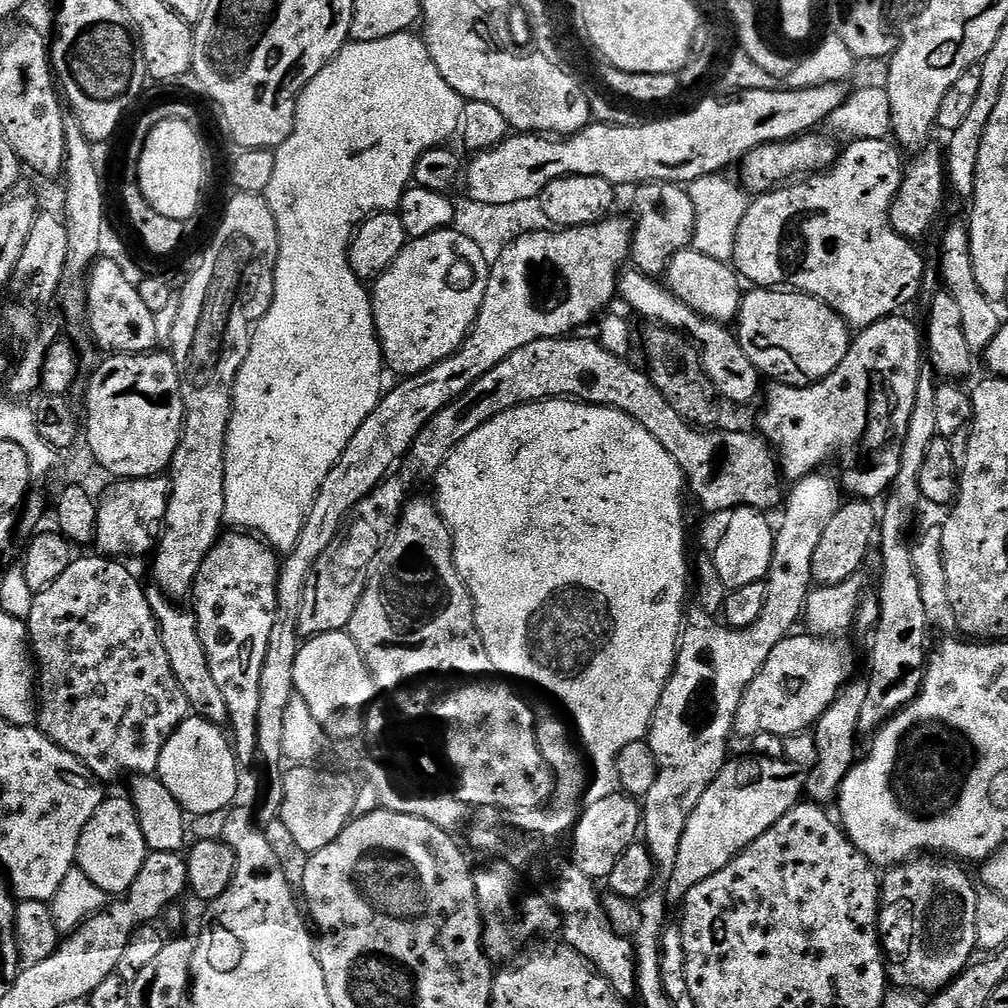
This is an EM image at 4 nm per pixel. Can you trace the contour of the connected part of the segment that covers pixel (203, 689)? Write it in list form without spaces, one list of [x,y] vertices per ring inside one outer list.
[[[152,590],[148,592],[148,601],[152,604],[152,612],[160,623],[160,637],[166,646],[166,654],[170,658],[170,666],[178,678],[178,686],[186,694],[189,705],[205,720],[221,726],[229,723],[226,698],[222,698],[222,690],[218,690],[218,682],[214,682],[214,674],[210,670],[210,662],[206,650],[202,646],[202,638],[196,625],[195,615],[191,611],[183,612],[183,607],[169,600],[164,592]]]

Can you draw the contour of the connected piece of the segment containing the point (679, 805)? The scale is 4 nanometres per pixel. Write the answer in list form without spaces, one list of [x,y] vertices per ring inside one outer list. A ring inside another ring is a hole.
[[[813,474],[797,481],[787,493],[786,503],[782,508],[784,517],[781,518],[780,524],[778,520],[776,553],[772,559],[772,568],[766,577],[768,601],[758,622],[754,622],[754,626],[749,628],[730,628],[715,615],[703,610],[687,613],[680,653],[676,656],[676,669],[664,688],[664,694],[656,708],[656,719],[652,721],[650,729],[650,745],[658,763],[658,775],[642,800],[642,840],[661,869],[675,869],[682,856],[680,843],[688,826],[688,819],[702,802],[708,787],[720,777],[724,765],[729,763],[728,739],[734,736],[736,715],[746,690],[754,682],[754,678],[758,678],[762,666],[766,666],[774,646],[793,635],[795,628],[792,627],[799,620],[801,623],[805,615],[808,596],[814,590],[814,554],[818,551],[818,542],[822,542],[826,526],[830,526],[830,521],[834,519],[834,514],[838,514],[842,503],[841,485],[835,479],[832,481],[824,475]]]

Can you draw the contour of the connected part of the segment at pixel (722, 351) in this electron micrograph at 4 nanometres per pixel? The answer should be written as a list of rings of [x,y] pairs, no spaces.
[[[635,270],[628,271],[625,271],[620,277],[619,299],[621,301],[624,299],[638,315],[652,320],[648,322],[653,325],[673,328],[676,332],[684,333],[700,349],[700,358],[704,361],[704,372],[710,378],[712,385],[716,387],[717,393],[727,403],[729,400],[732,404],[748,404],[756,395],[756,399],[761,395],[761,374],[754,366],[754,362],[750,362],[750,358],[746,358],[735,331],[727,332],[729,329],[725,325],[699,316],[690,306],[686,306],[686,302],[682,302],[665,287],[659,279]]]

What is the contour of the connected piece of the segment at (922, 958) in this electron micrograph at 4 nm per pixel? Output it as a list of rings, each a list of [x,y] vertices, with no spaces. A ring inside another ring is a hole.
[[[917,858],[909,861],[907,864],[899,864],[893,866],[883,873],[882,876],[882,907],[880,910],[880,934],[882,937],[882,947],[886,957],[886,971],[888,979],[897,989],[915,992],[917,994],[937,994],[944,991],[949,984],[956,981],[965,968],[973,963],[974,957],[977,955],[976,947],[976,927],[978,926],[978,902],[980,896],[976,888],[972,885],[972,880],[963,872],[959,863],[953,862],[948,858]]]

